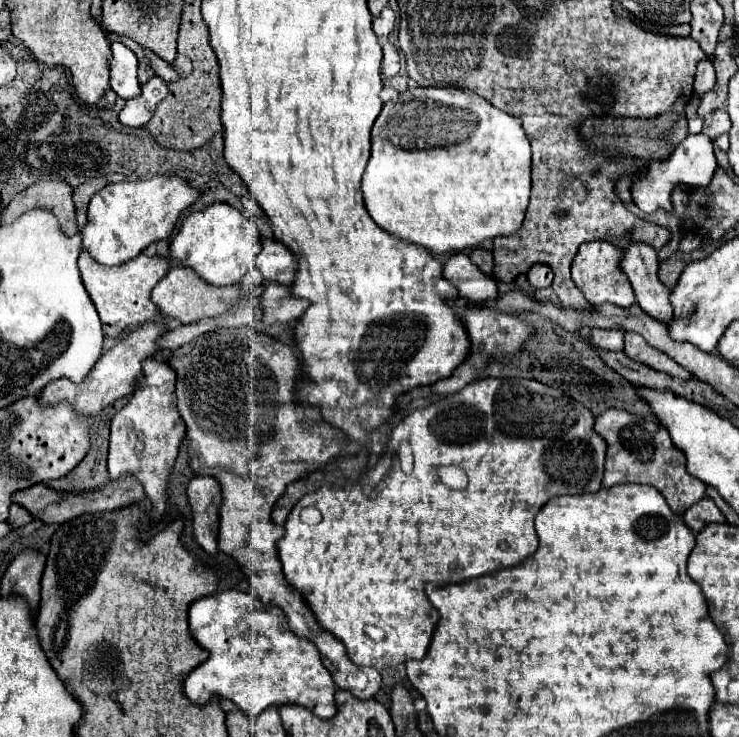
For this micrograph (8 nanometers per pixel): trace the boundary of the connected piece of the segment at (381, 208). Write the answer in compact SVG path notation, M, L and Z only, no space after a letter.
M417 87L383 105L371 131L371 159L363 175L363 199L373 221L431 253L473 249L485 239L513 235L525 217L531 193L531 149L517 117L459 87Z

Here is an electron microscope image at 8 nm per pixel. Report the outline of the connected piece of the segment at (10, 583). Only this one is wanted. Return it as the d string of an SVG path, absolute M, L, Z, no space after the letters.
M37 549L21 551L9 565L1 581L1 595L25 595L31 613L37 613L39 593L41 593L41 575L45 569L45 553Z

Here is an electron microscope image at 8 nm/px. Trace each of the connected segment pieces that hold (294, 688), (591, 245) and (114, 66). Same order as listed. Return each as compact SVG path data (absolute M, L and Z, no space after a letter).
M223 591L201 597L191 605L189 627L199 645L203 645L209 651L207 661L203 661L203 665L197 665L197 669L193 669L185 677L185 693L193 703L205 705L211 699L211 695L219 695L233 701L249 717L261 715L263 709L271 705L281 707L285 703L303 705L321 719L329 719L337 713L337 705L333 699L337 687L329 671L323 667L317 647L307 639L297 637L289 629L285 615L279 607L265 607L265 603L243 591Z
M589 241L579 247L571 265L571 279L591 305L613 303L619 307L631 307L635 303L633 287L629 285L629 279L619 271L619 261L621 249L609 241Z
M119 41L111 43L109 87L123 99L133 99L141 93L141 83L137 79L137 57Z

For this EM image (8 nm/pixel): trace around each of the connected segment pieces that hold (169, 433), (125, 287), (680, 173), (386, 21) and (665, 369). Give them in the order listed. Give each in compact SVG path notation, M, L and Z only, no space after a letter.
M153 357L145 359L143 375L137 379L137 387L131 399L111 421L109 475L111 479L125 473L135 475L143 483L145 493L153 503L153 519L159 519L165 511L169 473L185 437L185 423L175 403L175 381L177 375L169 363L157 361Z
M85 251L79 255L79 271L83 277L83 285L85 285L91 301L97 307L105 337L117 339L119 333L123 333L127 327L155 321L159 317L159 309L151 301L151 291L165 277L169 267L171 265L165 257L159 257L159 255L149 257L145 253L141 253L133 261L127 261L125 265L119 265L119 267L99 265Z
M687 135L685 141L665 159L659 159L649 165L647 173L641 173L631 185L631 199L643 213L655 213L657 209L673 211L671 193L675 187L707 187L717 169L717 159L713 155L713 141L707 135Z
M385 7L381 11L379 17L373 19L373 31L377 37L387 37L393 31L393 23L395 23L395 13L391 7Z
M625 333L625 353L629 359L639 361L659 373L667 373L671 377L681 377L681 379L691 379L691 371L681 367L677 361L673 361L667 353L651 347L641 335L637 333Z

